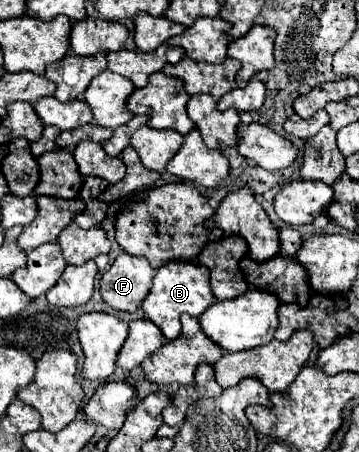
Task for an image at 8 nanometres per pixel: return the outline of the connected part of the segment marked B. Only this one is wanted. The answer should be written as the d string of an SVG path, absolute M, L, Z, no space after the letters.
M166 262L162 268L156 270L154 286L146 300L142 302L142 310L148 320L152 320L164 334L164 338L172 340L180 334L180 314L200 316L208 306L216 302L210 282L208 282L208 268L200 266L198 262Z

